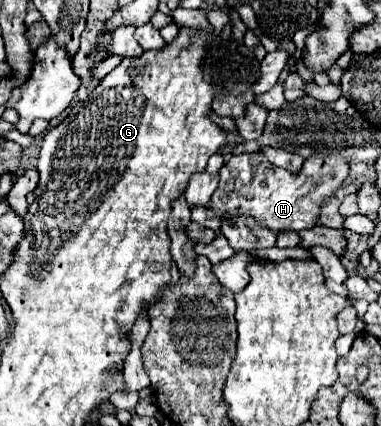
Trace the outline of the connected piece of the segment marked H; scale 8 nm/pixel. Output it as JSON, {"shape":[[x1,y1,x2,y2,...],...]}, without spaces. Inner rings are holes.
{"shape":[[262,152,254,154,238,154,232,156,220,168,220,182,216,192,206,206,206,218,220,218,220,220,234,220,240,216,254,218,260,226,282,232,282,230,306,230,318,222,320,206,324,198,336,194,340,182,348,176,348,164,330,154,312,154,304,168,298,174,292,174,284,168,276,168,268,162]]}

